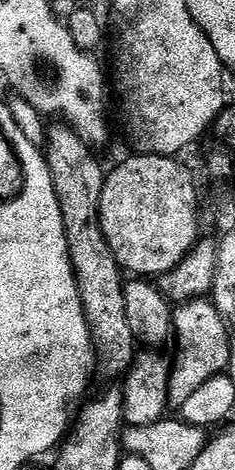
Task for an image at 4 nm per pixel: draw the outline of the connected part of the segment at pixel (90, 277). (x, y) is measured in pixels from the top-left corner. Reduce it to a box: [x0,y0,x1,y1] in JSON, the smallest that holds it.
[43,126,139,380]

